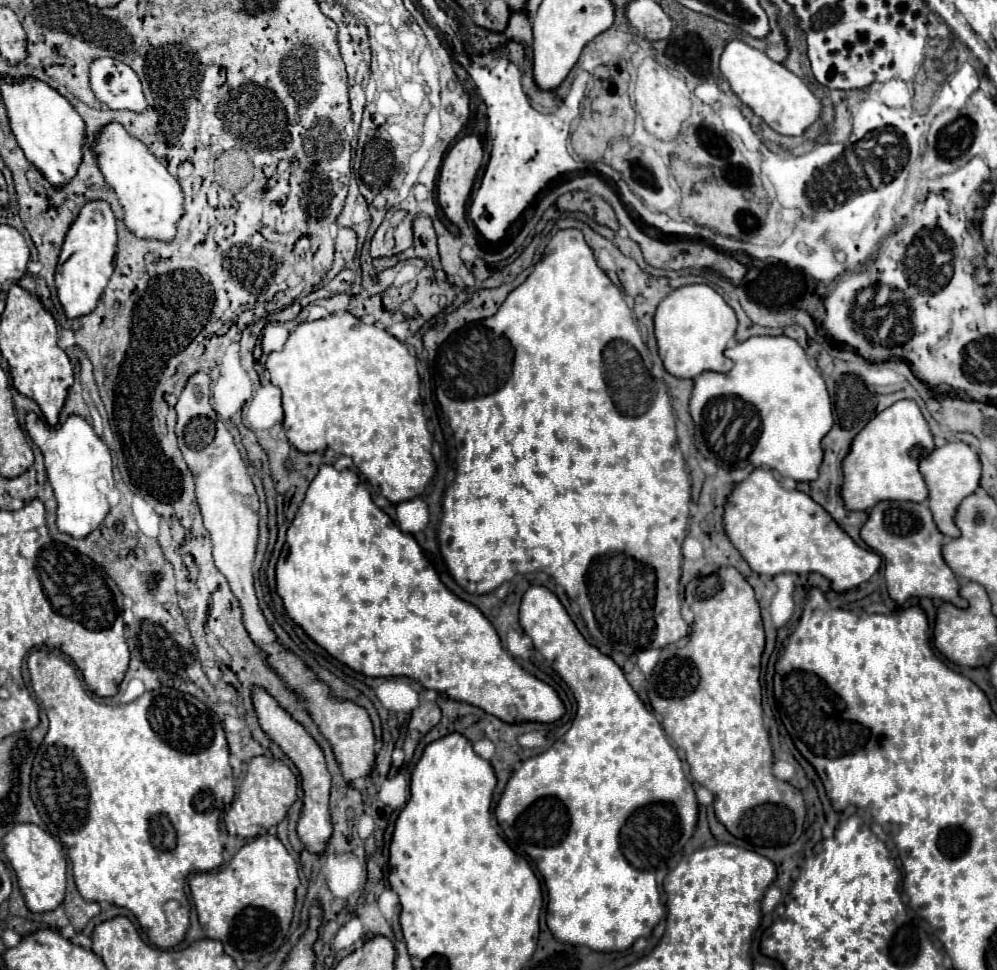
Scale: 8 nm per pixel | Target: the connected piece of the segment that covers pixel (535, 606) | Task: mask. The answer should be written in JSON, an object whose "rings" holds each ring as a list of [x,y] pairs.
{"rings":[[[531,586],[523,600],[521,600],[521,610],[519,610],[519,624],[523,628],[523,632],[533,640],[533,646],[537,652],[541,652],[541,656],[545,658],[545,662],[563,678],[563,682],[573,690],[573,696],[577,700],[577,714],[573,720],[573,726],[569,728],[569,732],[565,736],[561,736],[549,750],[527,758],[509,778],[497,806],[495,806],[495,818],[509,842],[509,846],[519,852],[529,856],[537,870],[541,872],[545,886],[547,886],[547,926],[553,934],[555,940],[559,942],[567,942],[567,944],[577,944],[577,946],[587,946],[595,952],[621,952],[627,950],[637,938],[649,938],[655,924],[663,918],[663,906],[659,902],[659,888],[657,888],[657,874],[661,870],[665,870],[665,866],[669,864],[669,858],[675,858],[677,852],[681,852],[695,830],[695,822],[697,822],[697,800],[695,800],[695,792],[691,782],[687,780],[685,772],[683,772],[683,764],[675,752],[675,748],[671,746],[669,738],[665,736],[665,730],[661,728],[661,724],[657,722],[657,718],[645,708],[645,704],[639,700],[639,696],[633,692],[633,688],[629,686],[629,682],[623,676],[623,670],[605,654],[601,654],[595,646],[591,646],[575,628],[573,620],[569,618],[569,614],[565,612],[563,604],[557,600],[557,596],[553,592],[549,592],[545,586]]]}

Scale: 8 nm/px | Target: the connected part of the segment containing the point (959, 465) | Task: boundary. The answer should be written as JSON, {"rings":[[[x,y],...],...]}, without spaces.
{"rings":[[[947,442],[945,446],[935,448],[921,462],[919,470],[921,470],[921,474],[927,482],[927,490],[929,490],[927,504],[929,504],[929,510],[933,514],[933,518],[935,518],[935,524],[939,526],[939,532],[943,536],[957,538],[959,530],[953,522],[953,514],[955,514],[957,506],[961,504],[961,500],[975,492],[975,488],[979,486],[979,478],[981,478],[981,464],[979,464],[977,452],[971,446],[963,444],[963,442]]]}

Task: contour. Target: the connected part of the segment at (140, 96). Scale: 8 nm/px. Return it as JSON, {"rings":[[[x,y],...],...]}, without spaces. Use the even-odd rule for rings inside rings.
{"rings":[[[97,58],[91,64],[91,88],[99,102],[117,110],[143,112],[147,100],[137,74],[113,58]]]}

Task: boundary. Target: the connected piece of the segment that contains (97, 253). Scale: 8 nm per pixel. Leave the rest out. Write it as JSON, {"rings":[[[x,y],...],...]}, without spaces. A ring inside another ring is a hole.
{"rings":[[[103,200],[87,202],[67,230],[67,238],[63,240],[55,270],[59,302],[67,318],[79,318],[95,310],[103,294],[103,288],[107,286],[113,274],[115,252],[117,252],[117,230],[115,230],[115,216],[109,204]]]}

